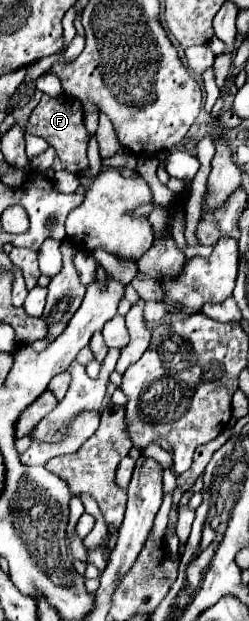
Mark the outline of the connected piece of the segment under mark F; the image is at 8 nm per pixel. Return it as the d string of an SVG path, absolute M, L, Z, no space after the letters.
M43 95L39 105L33 109L25 131L31 135L37 135L37 137L43 137L57 151L57 157L61 159L61 163L67 171L81 175L87 169L89 135L83 125L83 107L81 107L79 99L73 99L71 95L59 95L53 99L49 95Z

